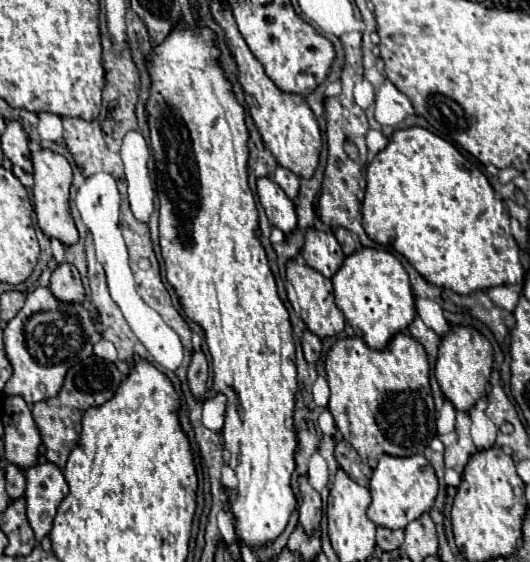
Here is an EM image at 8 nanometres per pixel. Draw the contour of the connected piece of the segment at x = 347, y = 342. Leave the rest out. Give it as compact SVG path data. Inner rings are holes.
M397 332L383 350L369 348L357 336L339 338L327 352L325 372L331 390L329 412L333 414L341 436L357 450L357 454L367 466L375 468L381 454L393 454L393 456L423 454L431 438L437 436L427 354L425 348L417 340L413 340L413 336L409 336L407 332Z

